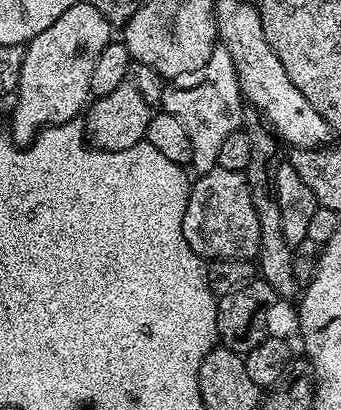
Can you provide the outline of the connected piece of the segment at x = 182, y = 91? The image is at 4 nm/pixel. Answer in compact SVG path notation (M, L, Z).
M218 45L202 69L194 69L190 73L182 73L182 77L167 80L162 109L177 119L190 136L191 170L196 170L197 176L213 171L226 137L241 130L246 110L246 100L240 94L240 82L234 69L234 57L230 57L230 49Z

